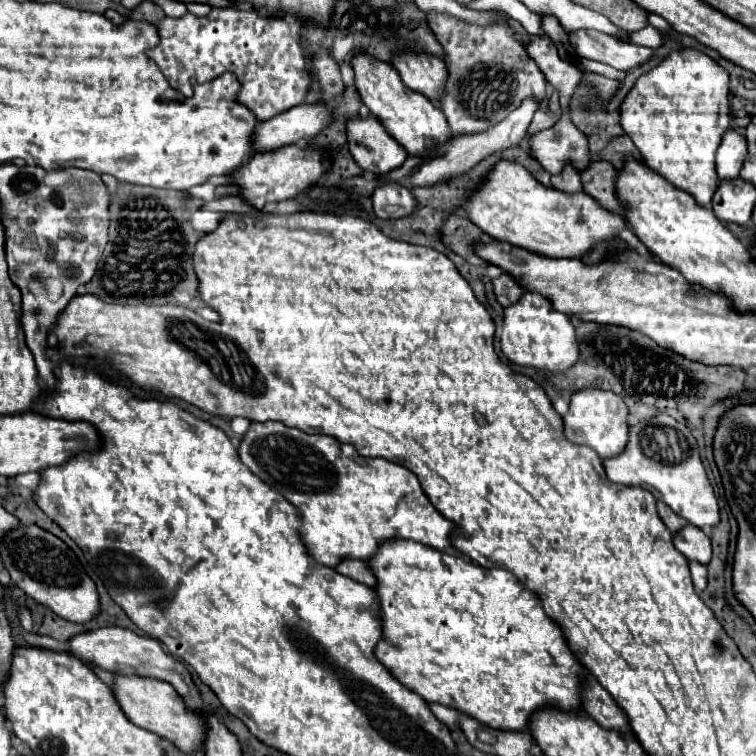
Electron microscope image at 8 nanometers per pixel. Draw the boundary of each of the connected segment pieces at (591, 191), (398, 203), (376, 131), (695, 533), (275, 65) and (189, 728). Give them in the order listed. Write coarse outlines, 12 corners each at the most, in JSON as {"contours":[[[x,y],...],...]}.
{"contours":[[[596,160],[580,172],[582,190],[608,212],[624,214],[610,162]],[[392,182],[374,188],[374,214],[382,220],[416,208],[410,190]],[[372,114],[350,116],[348,148],[368,174],[402,166],[406,150]],[[692,524],[674,534],[686,560],[708,564],[710,538]],[[252,4],[156,24],[148,50],[190,96],[232,72],[264,122],[310,74],[284,16]],[[114,674],[112,692],[136,726],[184,752],[204,722],[158,678]]]}

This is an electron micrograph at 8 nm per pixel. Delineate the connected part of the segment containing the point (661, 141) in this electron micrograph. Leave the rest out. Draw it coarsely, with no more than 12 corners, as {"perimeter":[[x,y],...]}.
{"perimeter":[[698,50],[638,78],[620,124],[708,206],[728,72]]}

